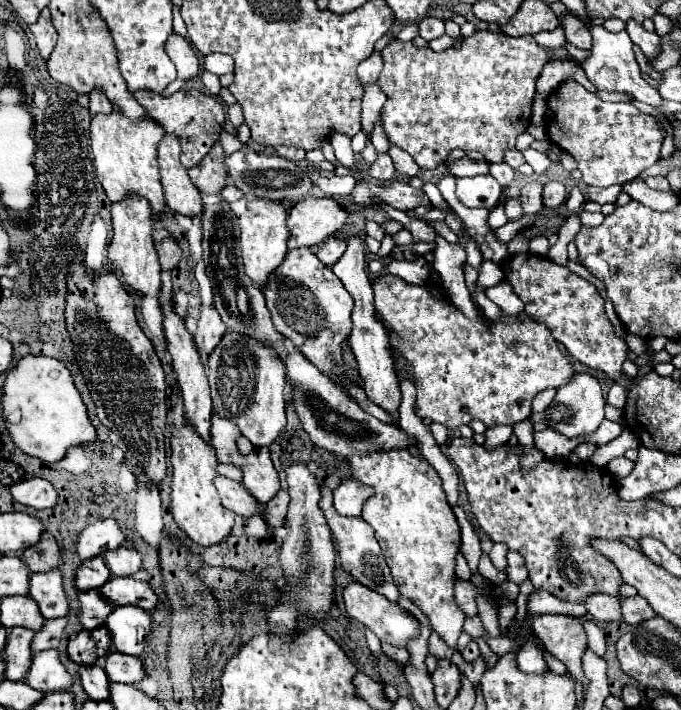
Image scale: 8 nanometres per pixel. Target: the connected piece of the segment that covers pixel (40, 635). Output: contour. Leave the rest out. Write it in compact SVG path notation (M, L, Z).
M68 618L46 620L44 628L42 628L40 632L36 632L36 636L34 636L34 640L32 640L32 650L34 650L34 652L42 652L42 650L58 648L66 624L68 624Z

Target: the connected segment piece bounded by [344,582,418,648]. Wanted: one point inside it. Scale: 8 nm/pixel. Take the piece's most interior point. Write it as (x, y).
(383, 617)

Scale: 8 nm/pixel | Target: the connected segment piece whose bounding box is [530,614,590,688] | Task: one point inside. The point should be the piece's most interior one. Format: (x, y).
(564, 637)

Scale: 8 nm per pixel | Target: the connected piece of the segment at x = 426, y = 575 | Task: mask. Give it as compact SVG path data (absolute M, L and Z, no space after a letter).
M392 450L386 454L368 454L368 456L352 456L344 458L344 462L350 464L354 470L352 478L374 486L374 496L364 504L362 518L374 528L376 540L382 546L384 560L388 562L392 570L392 578L400 590L400 596L414 600L422 612L426 612L426 618L430 620L430 626L440 638L446 642L448 648L456 650L458 636L462 634L462 626L466 620L466 614L458 608L454 598L454 582L456 582L456 556L460 552L460 526L456 522L456 516L452 512L452 506L446 500L446 494L442 492L442 480L438 480L438 472L434 468L418 458L412 456L406 450Z

